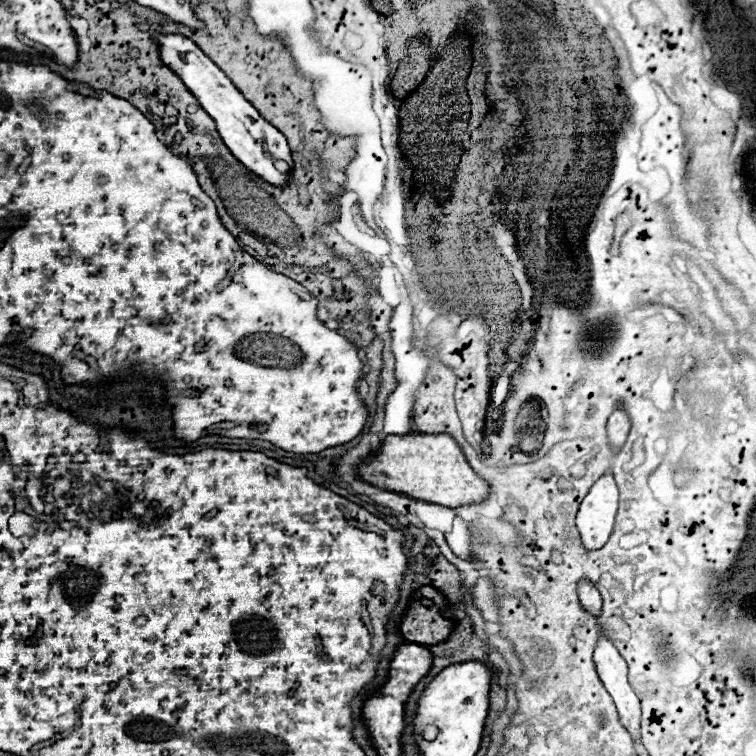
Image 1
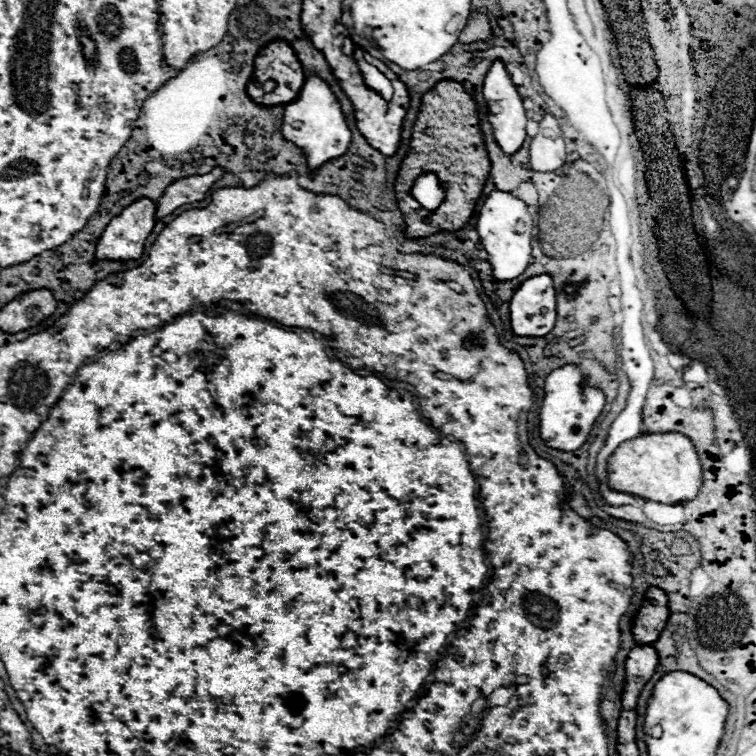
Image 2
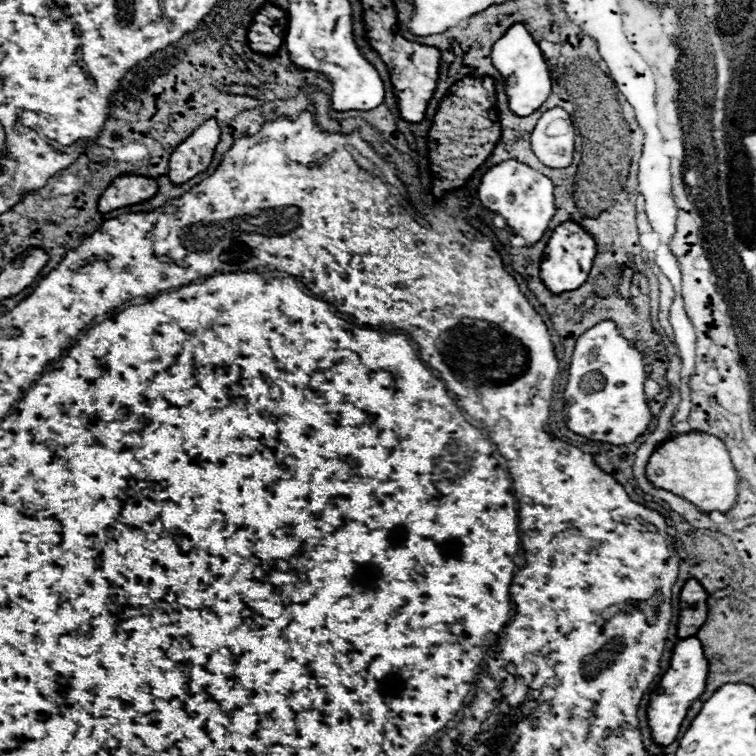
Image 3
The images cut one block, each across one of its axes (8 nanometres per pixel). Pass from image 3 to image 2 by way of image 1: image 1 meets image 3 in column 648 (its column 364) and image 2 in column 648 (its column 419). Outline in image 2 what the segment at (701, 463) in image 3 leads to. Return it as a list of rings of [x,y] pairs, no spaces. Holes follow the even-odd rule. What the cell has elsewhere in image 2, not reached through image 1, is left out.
[[[642,434],[636,440],[626,440],[626,444],[620,444],[614,456],[610,456],[608,480],[618,492],[636,494],[644,500],[662,504],[680,504],[696,498],[702,486],[702,466],[692,440],[684,434]]]

